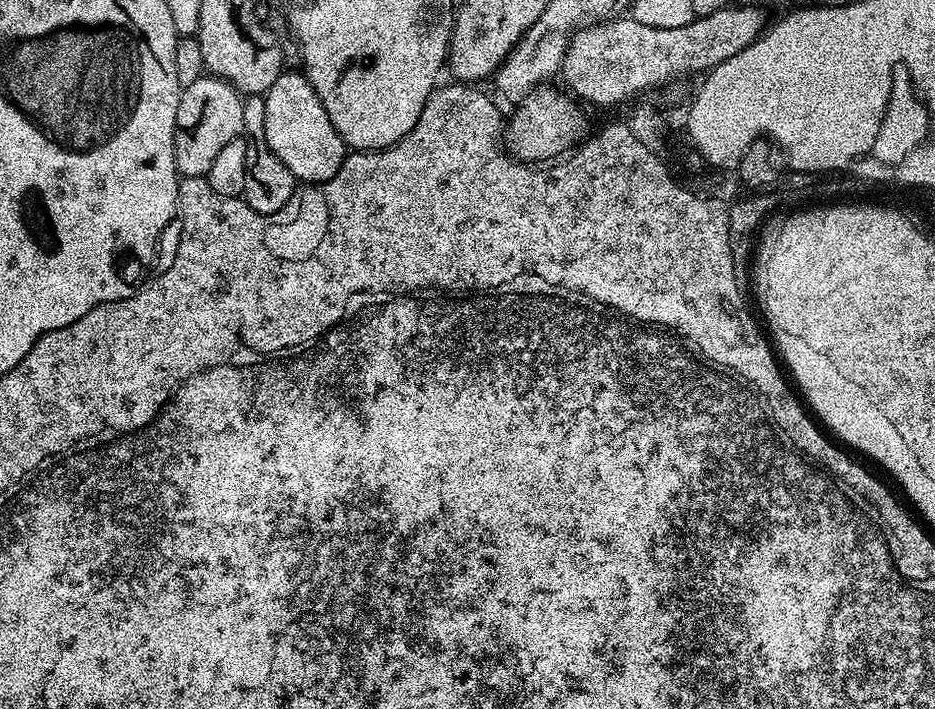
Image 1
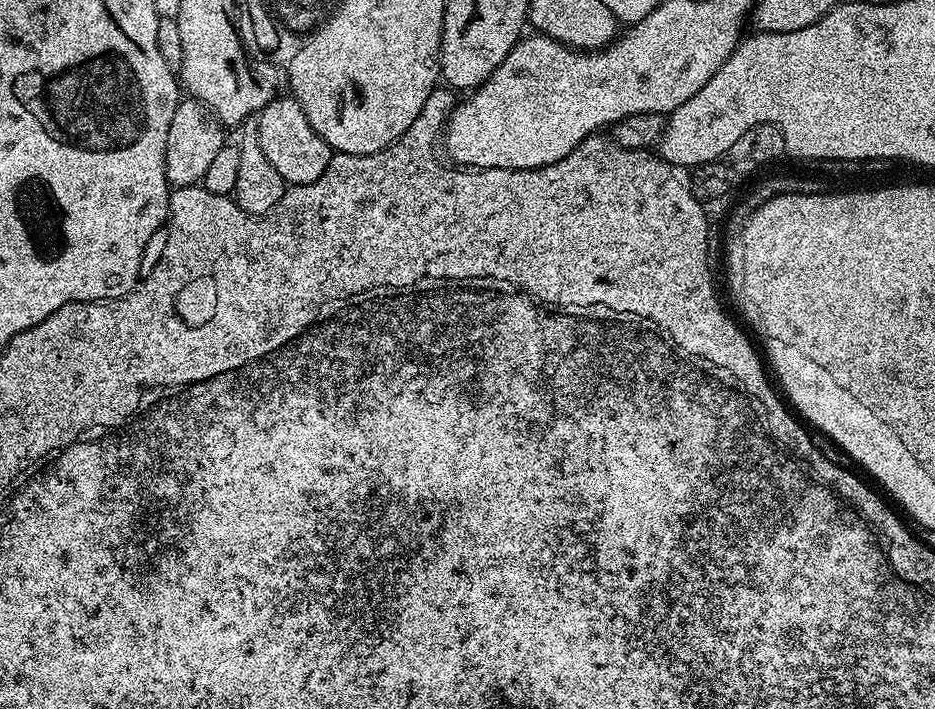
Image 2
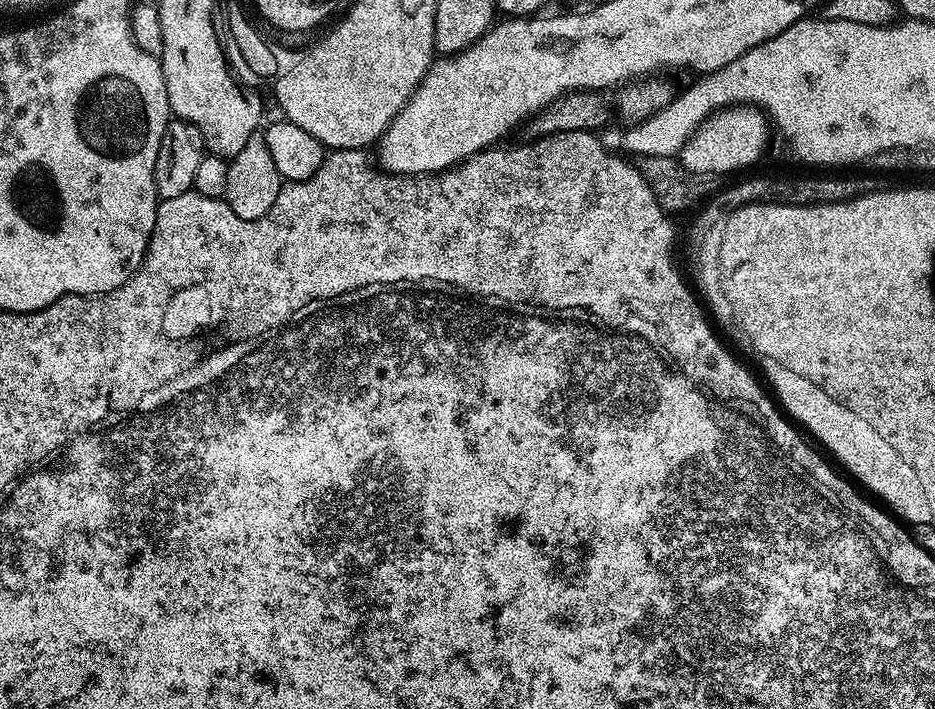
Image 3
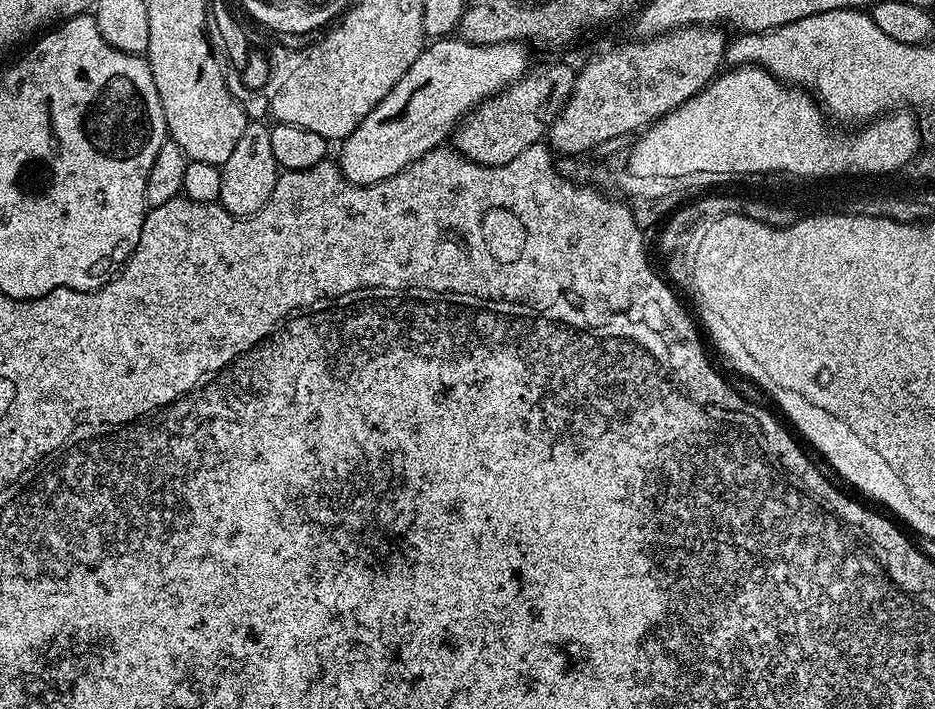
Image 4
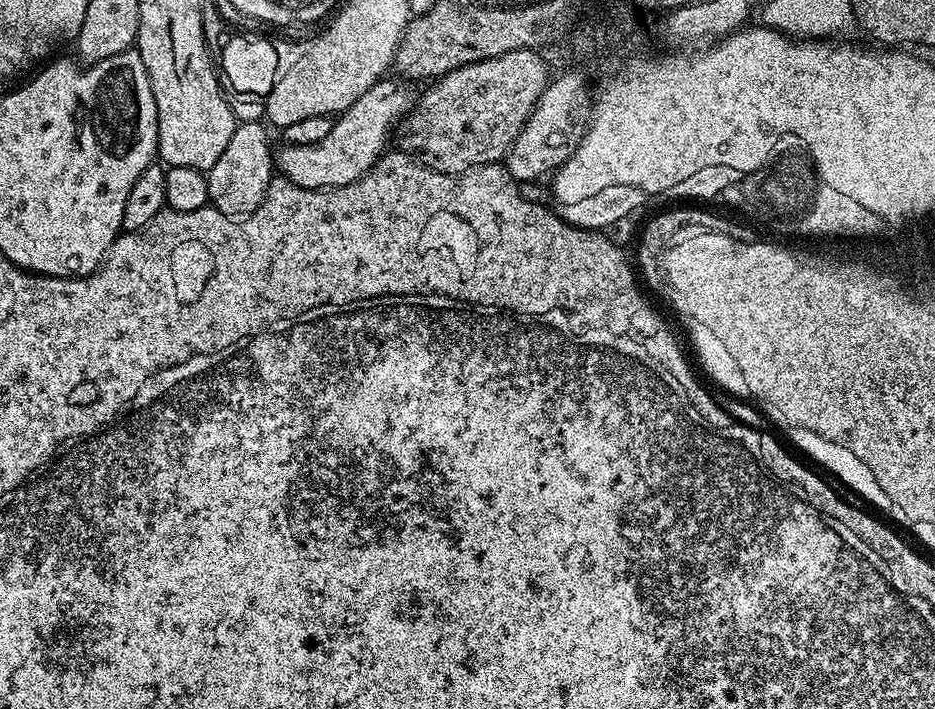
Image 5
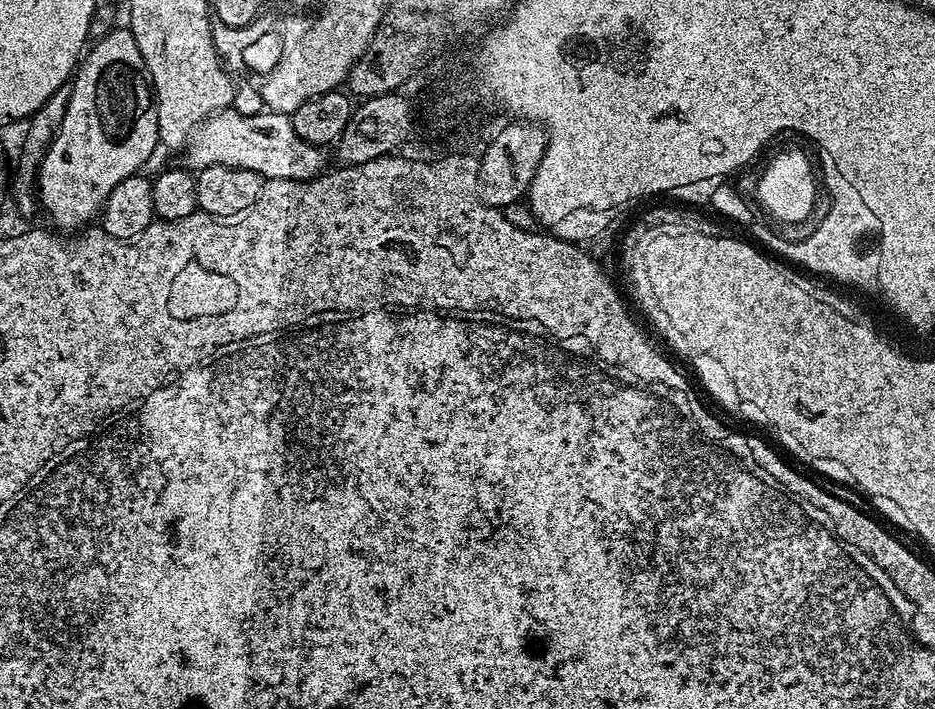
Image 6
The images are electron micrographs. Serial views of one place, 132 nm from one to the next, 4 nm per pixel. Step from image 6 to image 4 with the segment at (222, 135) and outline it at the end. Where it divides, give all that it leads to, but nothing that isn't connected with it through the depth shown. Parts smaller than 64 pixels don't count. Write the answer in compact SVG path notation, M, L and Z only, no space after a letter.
M436 38L418 54L414 66L398 78L394 90L362 118L362 122L339 145L340 173L352 184L377 184L408 168L427 152L441 147L455 132L457 124L483 100L488 100L504 88L511 88L515 80L529 71L529 49L523 43L511 40L501 44L471 44L459 38Z

